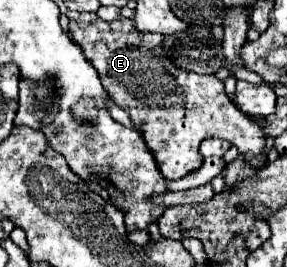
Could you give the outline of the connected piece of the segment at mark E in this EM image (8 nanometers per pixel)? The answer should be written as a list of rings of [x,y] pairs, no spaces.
[[[98,19],[96,23],[90,23],[90,25],[70,21],[68,29],[70,29],[70,37],[82,47],[86,59],[98,71],[100,81],[104,89],[108,91],[110,99],[120,109],[124,109],[130,115],[132,123],[140,129],[148,149],[152,151],[158,163],[160,173],[166,179],[182,179],[184,175],[188,175],[190,171],[202,165],[202,155],[198,147],[206,137],[222,137],[230,141],[232,145],[236,145],[240,153],[254,153],[254,155],[262,153],[264,137],[260,135],[260,127],[254,121],[250,121],[228,99],[228,95],[224,93],[224,83],[216,79],[214,75],[198,75],[198,73],[182,71],[180,67],[176,67],[176,63],[172,63],[172,59],[168,57],[162,45],[166,39],[162,33],[142,33],[134,27],[132,19],[118,19],[112,23]]]

